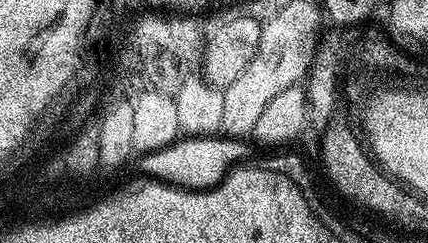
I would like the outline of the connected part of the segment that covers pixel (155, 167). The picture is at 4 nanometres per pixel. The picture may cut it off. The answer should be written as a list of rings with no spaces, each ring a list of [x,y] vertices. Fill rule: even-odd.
[[[189,136],[176,139],[171,145],[163,149],[144,153],[139,162],[140,170],[166,185],[176,186],[178,189],[189,189],[200,192],[212,189],[230,173],[233,162],[243,159],[249,152],[244,139],[228,136]],[[221,137],[221,138],[217,138]]]

